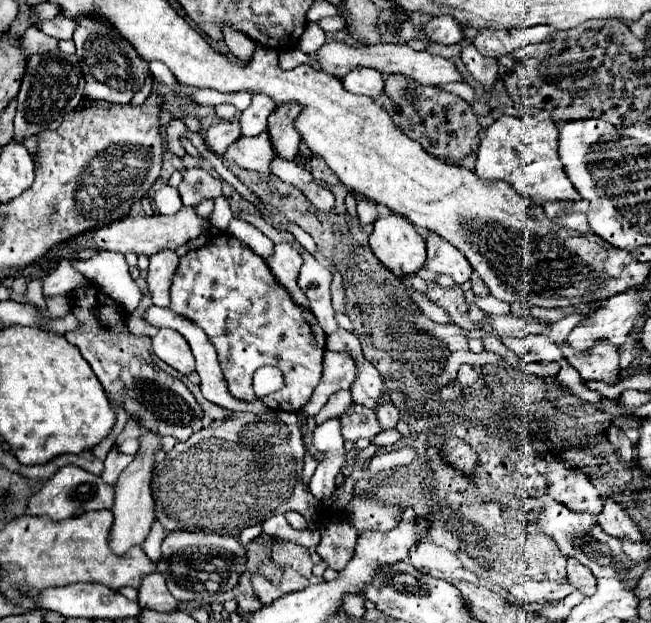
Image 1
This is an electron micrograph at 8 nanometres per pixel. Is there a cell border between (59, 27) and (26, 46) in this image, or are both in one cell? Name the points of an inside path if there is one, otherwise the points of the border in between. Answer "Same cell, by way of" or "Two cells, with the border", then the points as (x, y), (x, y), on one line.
Two cells, with the border (31, 25), (38, 27), (44, 34), (53, 36), (59, 41)

